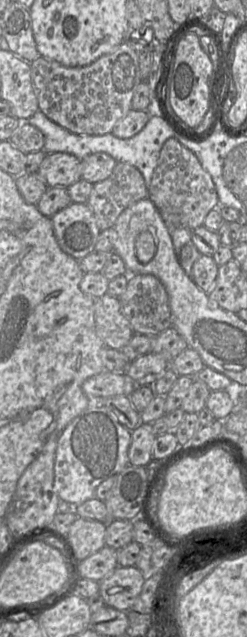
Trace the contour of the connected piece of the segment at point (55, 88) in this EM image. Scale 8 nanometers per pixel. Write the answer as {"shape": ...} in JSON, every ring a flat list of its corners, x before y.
{"shape":[[125,42,83,67,65,66,44,56,30,64,39,110,77,134,112,133,116,124,132,109,133,96,143,82,138,53]]}

